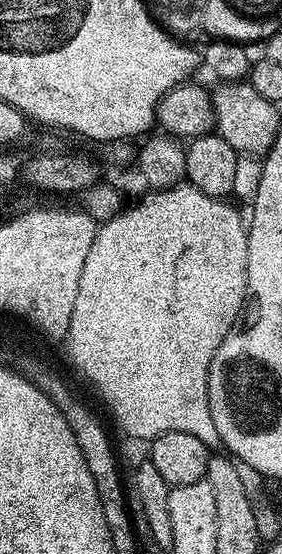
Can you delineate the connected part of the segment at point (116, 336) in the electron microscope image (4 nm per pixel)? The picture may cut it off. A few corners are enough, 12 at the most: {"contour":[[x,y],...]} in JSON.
{"contour":[[189,184],[101,223],[70,358],[119,428],[219,445],[248,226]]}

